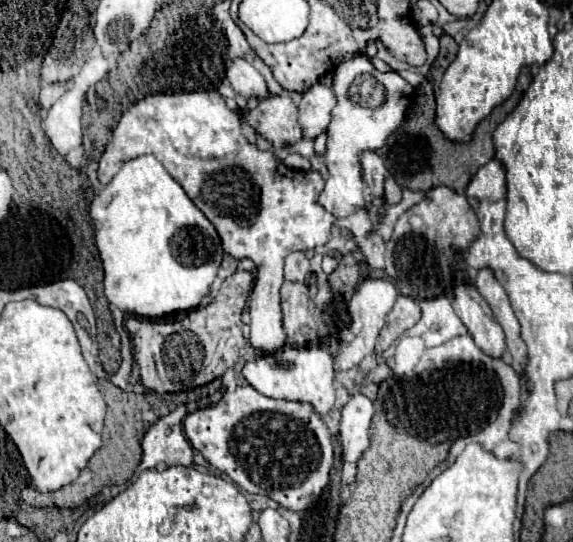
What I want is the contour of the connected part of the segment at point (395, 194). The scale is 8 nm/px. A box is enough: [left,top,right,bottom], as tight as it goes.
[383,176,401,204]

